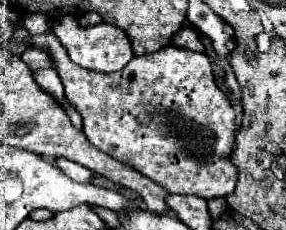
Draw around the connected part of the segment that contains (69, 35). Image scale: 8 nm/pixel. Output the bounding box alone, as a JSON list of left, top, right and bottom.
[52,16,134,72]

